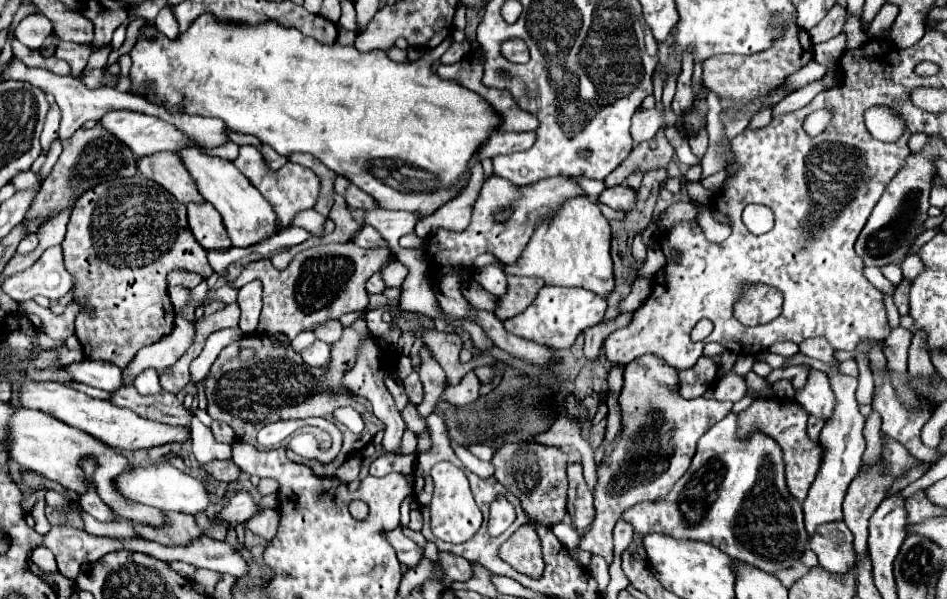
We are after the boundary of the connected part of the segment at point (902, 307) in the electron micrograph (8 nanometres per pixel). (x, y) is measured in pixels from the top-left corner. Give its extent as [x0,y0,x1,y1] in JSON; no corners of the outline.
[895,280,911,316]

